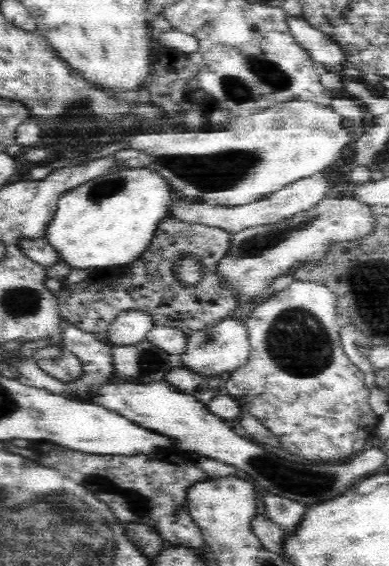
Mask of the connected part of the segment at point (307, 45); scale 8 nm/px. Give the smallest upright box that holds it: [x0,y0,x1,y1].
[286,16,346,75]

